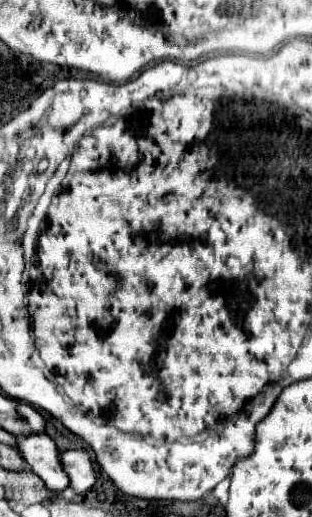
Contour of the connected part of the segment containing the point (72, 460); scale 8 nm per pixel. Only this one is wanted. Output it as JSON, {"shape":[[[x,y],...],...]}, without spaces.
{"shape":[[[66,450],[60,454],[60,462],[64,466],[64,472],[68,472],[70,490],[74,490],[76,494],[84,494],[94,486],[96,472],[92,468],[90,456],[84,450]]]}

